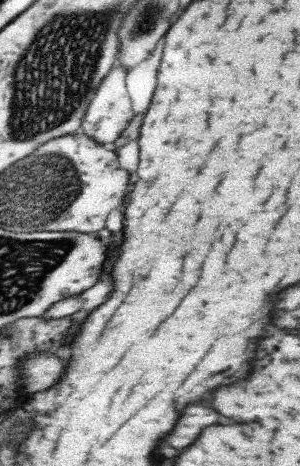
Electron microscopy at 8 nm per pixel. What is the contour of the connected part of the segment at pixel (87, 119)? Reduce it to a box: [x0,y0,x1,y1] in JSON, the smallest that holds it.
[79,67,131,145]

